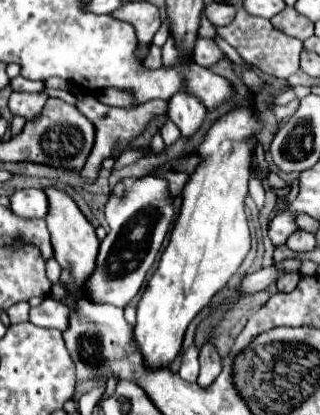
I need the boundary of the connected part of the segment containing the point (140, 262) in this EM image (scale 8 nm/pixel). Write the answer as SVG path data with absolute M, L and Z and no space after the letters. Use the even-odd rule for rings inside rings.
M156 176L124 178L110 192L104 206L110 232L100 244L94 274L86 282L86 294L94 302L108 302L125 308L140 290L174 218L174 196L168 194L168 180Z

